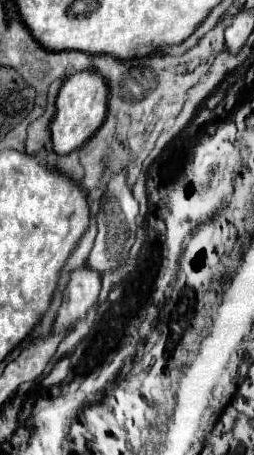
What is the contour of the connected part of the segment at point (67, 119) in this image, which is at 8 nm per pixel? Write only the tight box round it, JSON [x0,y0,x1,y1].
[49,71,107,155]

